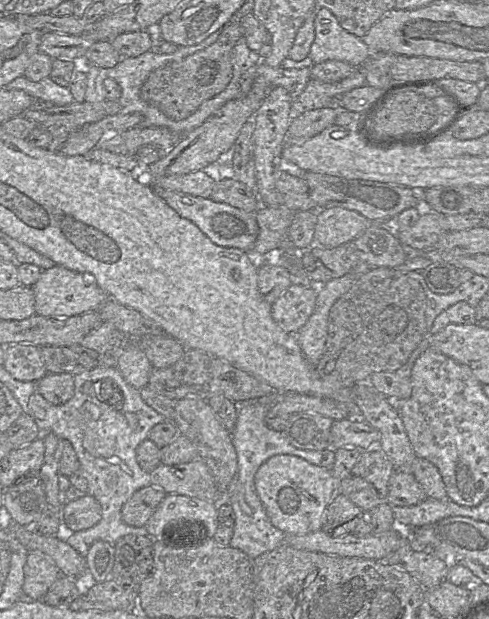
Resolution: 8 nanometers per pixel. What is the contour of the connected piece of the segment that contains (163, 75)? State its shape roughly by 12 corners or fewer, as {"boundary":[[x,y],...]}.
{"boundary":[[230,21],[209,47],[152,71],[141,98],[189,117],[233,77],[243,35]]}

